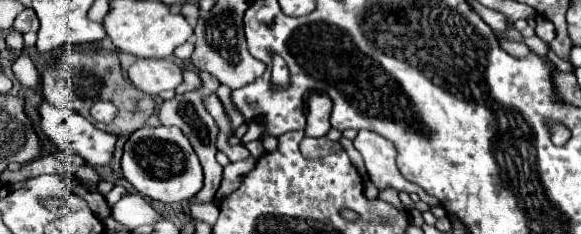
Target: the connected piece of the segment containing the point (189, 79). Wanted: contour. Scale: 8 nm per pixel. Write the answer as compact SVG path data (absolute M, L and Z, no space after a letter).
M183 70L183 81L182 83L175 89L177 94L183 94L188 91L196 90L201 86L201 80L194 70Z

